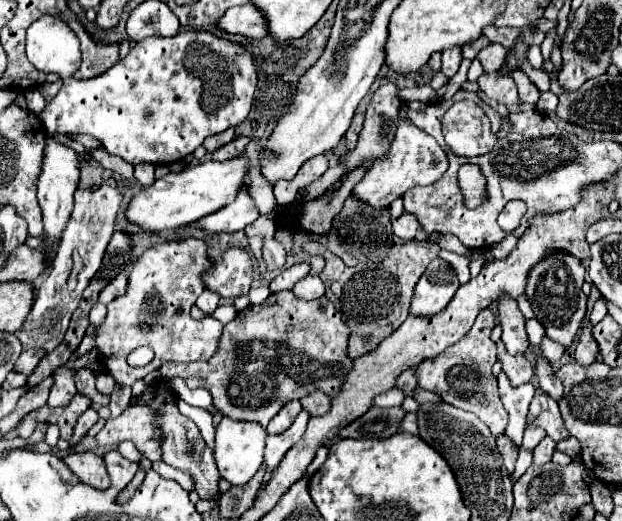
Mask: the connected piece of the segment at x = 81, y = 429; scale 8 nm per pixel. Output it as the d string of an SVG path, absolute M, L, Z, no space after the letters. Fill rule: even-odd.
M88 409L78 421L76 421L76 427L74 427L74 435L72 435L72 439L68 441L70 443L70 447L74 447L74 445L78 445L82 439L84 439L84 435L88 433L88 429L94 425L98 421L98 413L94 411L94 409Z

